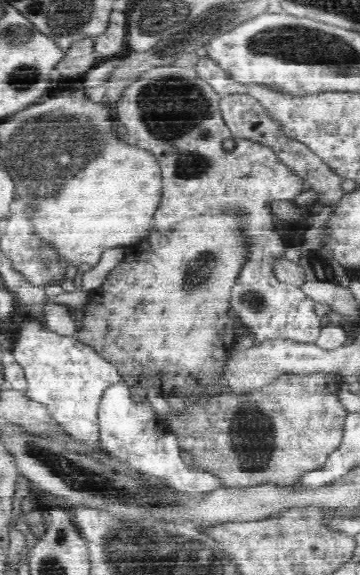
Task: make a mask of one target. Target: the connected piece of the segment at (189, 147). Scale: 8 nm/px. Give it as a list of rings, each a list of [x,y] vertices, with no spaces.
[[[166,65],[166,67],[152,67],[148,69],[146,73],[142,73],[142,77],[138,77],[134,83],[128,85],[128,89],[124,91],[124,95],[116,101],[116,111],[118,111],[118,119],[124,127],[128,127],[130,131],[130,137],[126,137],[130,143],[136,143],[140,147],[146,147],[150,151],[154,151],[154,155],[158,155],[160,159],[160,167],[162,167],[162,175],[164,175],[164,195],[162,195],[162,203],[158,207],[158,211],[155,213],[154,223],[157,231],[168,231],[170,227],[174,227],[178,223],[178,219],[184,219],[188,215],[194,215],[214,207],[215,209],[222,209],[222,207],[243,207],[247,211],[249,218],[245,221],[245,227],[247,227],[247,233],[251,235],[251,252],[249,255],[249,260],[247,264],[241,269],[241,274],[235,281],[235,284],[231,287],[230,297],[228,299],[230,307],[234,309],[236,315],[241,318],[243,324],[245,324],[248,329],[250,329],[255,334],[255,343],[260,343],[262,339],[268,339],[268,337],[287,337],[288,339],[297,339],[298,341],[308,341],[314,344],[314,339],[318,337],[320,329],[322,327],[321,316],[315,311],[315,301],[310,299],[306,293],[301,292],[299,286],[294,286],[292,284],[282,283],[277,277],[275,272],[275,265],[284,258],[284,248],[286,244],[278,240],[278,236],[272,232],[272,219],[273,213],[270,209],[270,201],[272,199],[282,199],[282,200],[294,200],[302,191],[304,191],[304,186],[306,180],[300,174],[294,172],[289,165],[286,165],[279,155],[276,155],[273,147],[266,145],[264,143],[258,143],[257,140],[248,139],[247,137],[238,137],[234,135],[234,132],[226,125],[225,119],[223,118],[222,112],[218,109],[222,95],[218,93],[215,89],[212,89],[206,81],[202,81],[196,73],[194,67],[176,67],[176,65]]]

